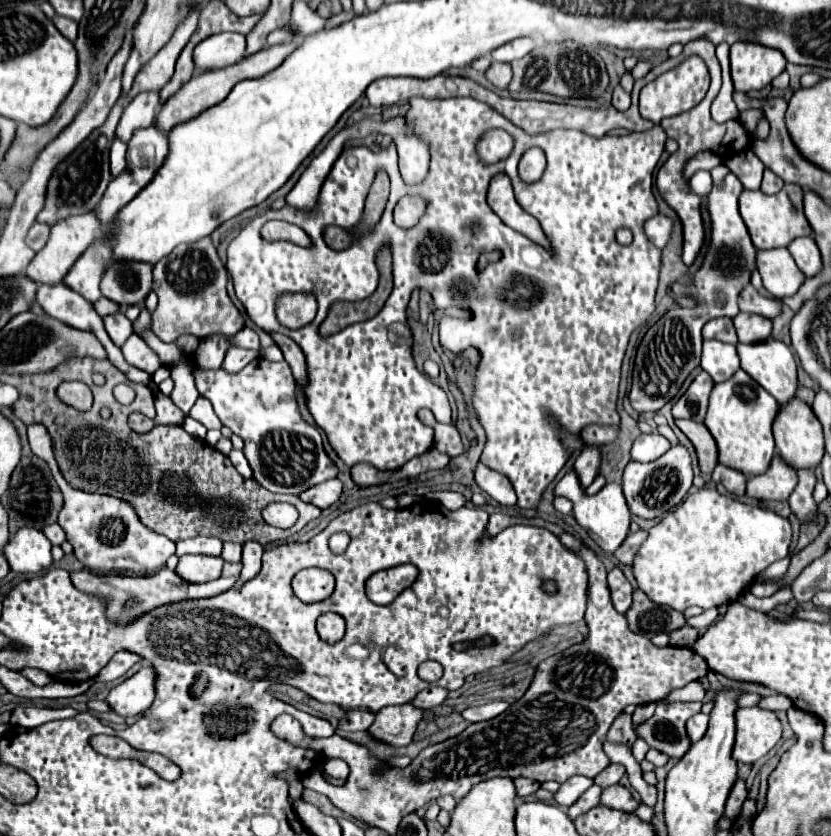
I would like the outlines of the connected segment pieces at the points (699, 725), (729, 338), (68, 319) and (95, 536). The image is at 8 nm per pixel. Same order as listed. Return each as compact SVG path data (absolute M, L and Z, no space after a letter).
M699 712L699 714L695 714L693 718L687 720L687 732L689 732L691 742L703 738L703 734L707 730L707 722L709 722L709 716L703 714L703 712Z
M713 318L703 326L703 338L705 340L721 340L727 344L737 344L737 334L733 328L731 318Z
M55 284L55 286L39 286L39 288L37 288L37 296L35 296L35 300L39 302L39 306L41 306L49 316L61 320L63 324L67 324L67 326L71 326L71 328L79 328L79 330L81 330L81 328L91 330L91 332L97 336L97 340L103 344L103 348L107 350L107 356L109 356L109 360L111 360L111 364L113 364L115 368L119 368L131 382L149 384L149 378L151 378L151 376L149 376L147 372L143 372L143 370L139 370L139 368L135 368L135 366L131 366L131 364L125 362L125 358L123 358L119 346L115 346L115 344L111 342L109 334L107 334L105 328L103 328L103 318L95 312L95 308L93 308L91 302L83 300L79 294L71 292L71 290L69 290L67 286L63 286L63 284Z
M31 424L27 428L29 446L35 456L47 462L51 468L51 474L63 492L63 510L59 512L59 526L67 534L67 542L73 546L73 552L77 560L95 574L109 574L109 572L129 572L137 576L147 576L157 572L165 566L167 558L175 554L175 544L149 530L145 524L141 524L139 516L135 516L135 510L131 504L123 500L115 500L113 496L99 496L99 494L87 494L81 490L71 488L65 478L59 472L59 466L53 456L51 438L47 436L47 430L41 424Z

